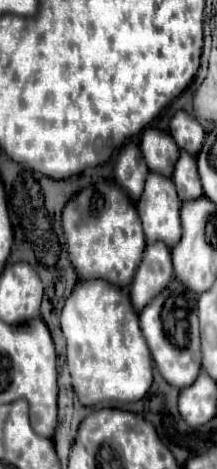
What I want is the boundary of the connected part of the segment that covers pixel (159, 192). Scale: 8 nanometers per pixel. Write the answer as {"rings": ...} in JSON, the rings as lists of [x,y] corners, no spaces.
{"rings":[[[151,172],[145,182],[145,192],[137,202],[137,210],[147,234],[147,242],[163,242],[169,248],[181,238],[179,210],[181,202],[175,194],[171,178]]]}

